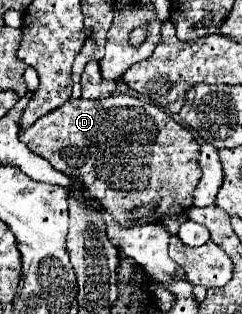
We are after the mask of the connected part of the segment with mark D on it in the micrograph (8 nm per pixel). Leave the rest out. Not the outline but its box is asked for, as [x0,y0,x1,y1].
[18,94,200,226]

